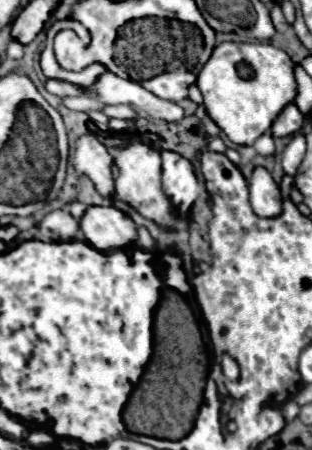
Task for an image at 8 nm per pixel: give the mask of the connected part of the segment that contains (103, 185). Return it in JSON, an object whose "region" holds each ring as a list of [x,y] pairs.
{"region":[[[85,133],[77,139],[73,165],[77,173],[87,175],[95,183],[101,195],[113,197],[113,179],[111,179],[113,159],[107,147],[93,133]]]}

